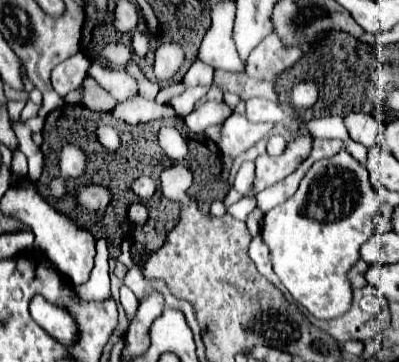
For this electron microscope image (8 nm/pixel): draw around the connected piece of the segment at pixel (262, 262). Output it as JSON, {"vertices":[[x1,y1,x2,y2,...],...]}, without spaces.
{"vertices":[[254,237,254,239,252,239,252,243,250,243,250,259,256,263,258,271,260,271,268,281,272,281,278,289,286,291,284,285,278,281,272,265,270,265,270,249,266,249,266,243,262,241,262,237]]}

